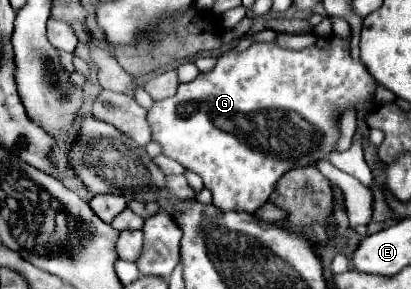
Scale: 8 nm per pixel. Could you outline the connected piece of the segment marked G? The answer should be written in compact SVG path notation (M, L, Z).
M334 36L326 48L312 44L302 50L282 48L274 42L254 42L248 50L220 54L210 72L200 72L196 80L180 84L176 96L154 102L148 110L148 124L152 128L152 140L164 148L164 154L204 180L204 186L214 194L216 206L254 214L266 204L286 170L314 166L318 160L328 158L340 138L338 120L342 114L346 110L356 112L374 92L376 82L364 64L350 56L348 40Z

